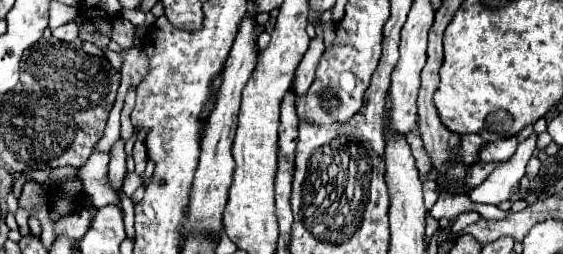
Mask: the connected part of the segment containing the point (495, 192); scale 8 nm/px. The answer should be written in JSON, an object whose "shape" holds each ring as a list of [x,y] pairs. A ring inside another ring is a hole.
{"shape":[[[537,133],[529,135],[523,143],[519,143],[515,155],[507,163],[499,165],[479,187],[469,191],[471,201],[489,205],[499,205],[503,201],[509,201],[513,195],[513,187],[525,175],[525,165],[531,159],[535,147],[537,147]]]}

